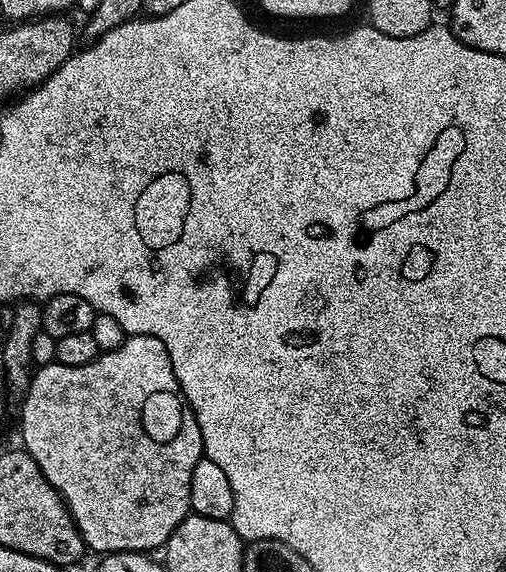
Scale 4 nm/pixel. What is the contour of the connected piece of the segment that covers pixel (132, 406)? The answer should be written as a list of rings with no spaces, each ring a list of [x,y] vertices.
[[[128,335],[121,347],[108,353],[100,353],[93,363],[85,363],[81,367],[69,367],[52,363],[40,365],[31,374],[31,385],[22,394],[23,410],[19,413],[19,429],[23,432],[22,448],[35,460],[37,467],[41,467],[41,475],[49,479],[49,483],[67,504],[67,510],[75,521],[75,526],[81,531],[84,546],[98,555],[109,553],[141,553],[144,551],[162,550],[173,531],[191,513],[191,480],[193,467],[204,460],[203,440],[197,419],[193,415],[191,406],[183,400],[179,391],[179,384],[173,371],[173,363],[165,351],[165,343],[161,339],[153,339],[153,335]]]

